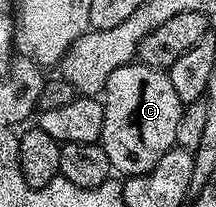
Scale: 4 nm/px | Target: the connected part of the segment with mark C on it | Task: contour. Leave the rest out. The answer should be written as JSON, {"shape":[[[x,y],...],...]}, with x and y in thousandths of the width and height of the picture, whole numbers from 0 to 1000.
{"shape":[[[648,300],[574,309],[495,377],[477,449],[477,647],[463,696],[495,725],[528,836],[565,855],[657,850],[704,821],[806,715],[847,517],[778,343]]]}

